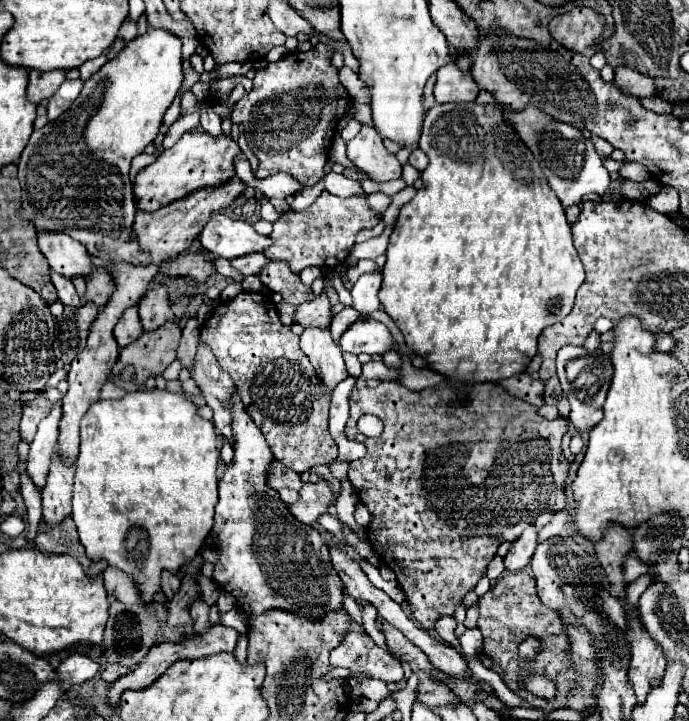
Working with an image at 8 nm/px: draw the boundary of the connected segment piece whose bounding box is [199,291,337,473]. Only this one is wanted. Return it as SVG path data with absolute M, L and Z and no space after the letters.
M241 291L231 301L221 301L213 315L201 325L199 339L209 345L221 369L231 375L239 393L243 395L243 405L255 425L265 435L273 455L295 473L303 473L315 465L329 465L337 459L337 445L327 429L329 413L329 393L325 385L317 379L317 373L311 371L311 363L303 361L303 351L299 349L299 337L293 335L289 327L279 321L275 303L269 295Z

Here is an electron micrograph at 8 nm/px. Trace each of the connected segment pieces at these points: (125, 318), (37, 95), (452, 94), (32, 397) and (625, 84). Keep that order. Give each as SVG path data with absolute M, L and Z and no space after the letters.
M137 307L125 309L123 315L121 315L121 319L119 319L119 323L113 329L113 337L115 337L117 345L123 349L129 343L133 343L141 333L143 333L143 327L141 327L141 321L139 321Z
M29 71L27 99L39 105L43 99L51 99L63 81L65 81L65 71L47 71L47 73Z
M447 63L437 71L435 99L437 103L463 103L475 101L479 95L479 85L469 71L461 71L455 63Z
M23 393L21 395L21 405L23 405L23 419L21 419L21 441L31 443L37 431L37 425L41 419L49 415L53 409L53 401L45 397L45 393Z
M617 67L615 69L615 85L619 85L619 89L623 89L625 93L633 95L633 97L651 97L653 95L653 79L627 69L627 67Z

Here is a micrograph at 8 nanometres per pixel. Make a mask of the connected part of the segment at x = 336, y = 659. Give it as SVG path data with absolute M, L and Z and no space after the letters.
M355 621L345 635L345 649L333 649L329 663L331 667L345 667L353 673L365 673L387 683L403 679L403 667L397 665L395 659L379 647L361 625L355 625Z

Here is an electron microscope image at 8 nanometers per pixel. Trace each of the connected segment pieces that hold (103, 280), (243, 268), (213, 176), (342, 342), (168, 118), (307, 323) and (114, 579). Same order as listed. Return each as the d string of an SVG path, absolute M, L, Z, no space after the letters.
M97 269L87 279L87 297L89 297L89 301L97 303L99 307L107 305L113 291L115 291L115 281L105 269Z
M257 253L257 255L245 255L241 259L233 259L231 265L237 267L237 271L241 271L243 275L257 275L265 265L269 265L269 259L263 253Z
M193 129L185 133L169 151L163 151L157 161L141 169L133 181L133 193L135 193L135 205L141 211L157 211L187 193L195 189L205 187L217 187L225 181L229 181L235 175L233 169L233 157L241 153L239 145L231 139L221 135L219 139L213 139L209 133L201 129Z
M361 317L343 333L343 337L339 339L339 347L353 355L359 353L383 355L387 349L393 349L393 341L389 329L383 323L369 317Z
M179 90L177 97L174 99L173 103L170 105L169 109L165 112L163 117L163 123L170 126L177 118L179 118L180 113L180 101L181 101L181 91Z
M319 295L309 303L303 303L295 309L293 323L301 327L327 327L331 321L331 305L327 295Z
M109 567L105 573L103 573L103 579L105 579L105 589L111 597L115 597L119 603L125 603L125 605L131 605L131 603L139 603L139 591L137 591L137 585L131 583L131 579L121 573L119 569L115 567Z

